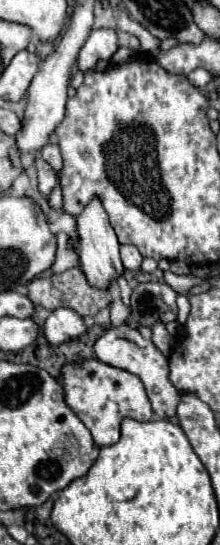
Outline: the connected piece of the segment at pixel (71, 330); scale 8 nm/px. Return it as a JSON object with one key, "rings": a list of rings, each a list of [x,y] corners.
{"rings":[[[57,308],[45,322],[45,338],[49,344],[59,346],[89,332],[89,322],[71,308]]]}

